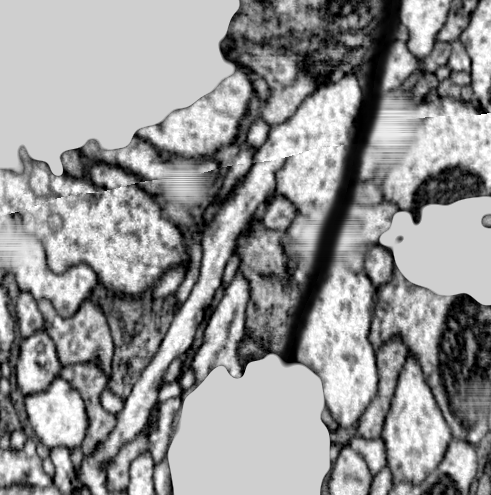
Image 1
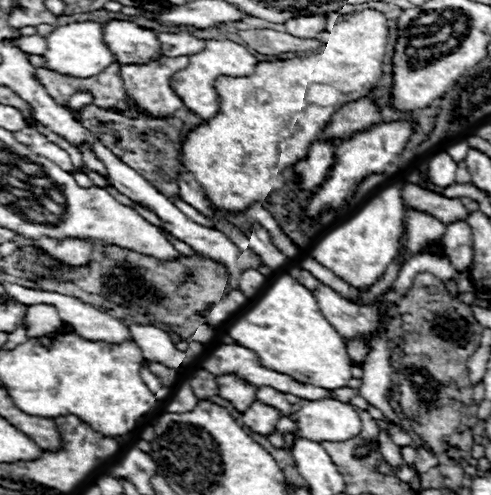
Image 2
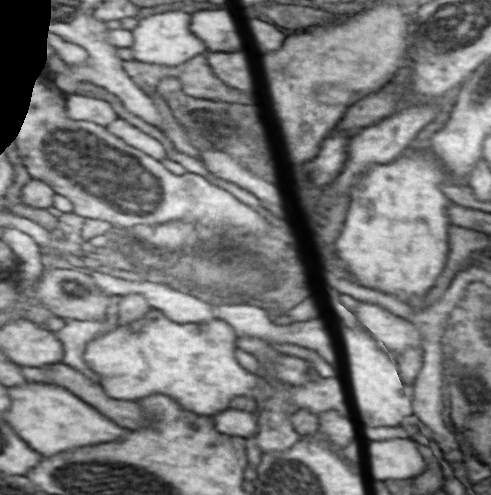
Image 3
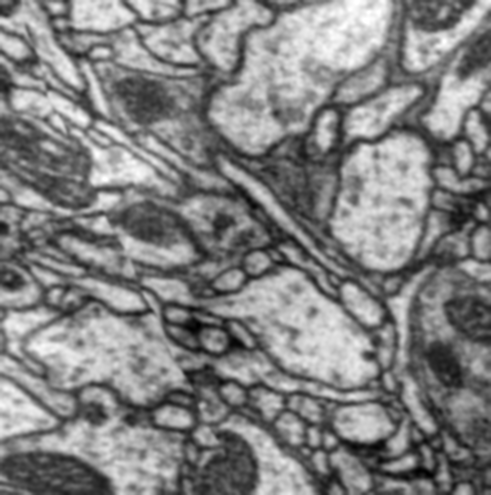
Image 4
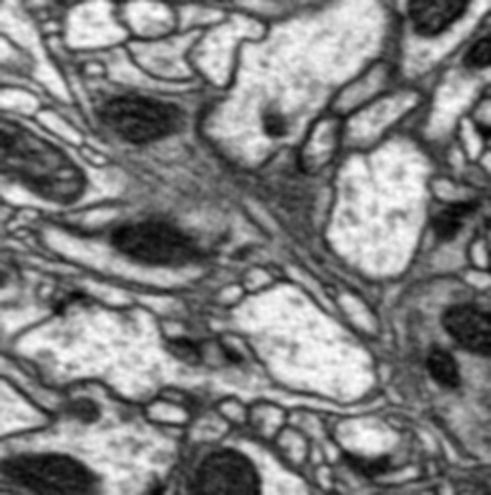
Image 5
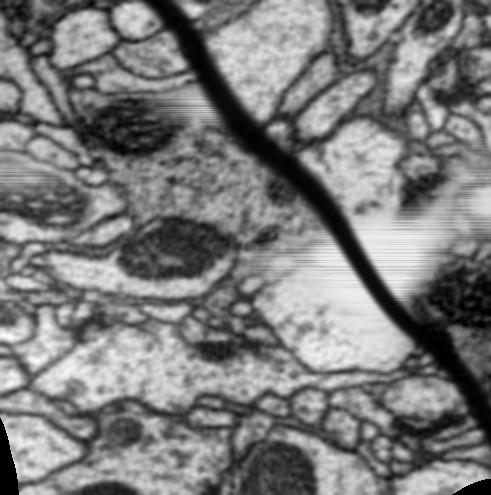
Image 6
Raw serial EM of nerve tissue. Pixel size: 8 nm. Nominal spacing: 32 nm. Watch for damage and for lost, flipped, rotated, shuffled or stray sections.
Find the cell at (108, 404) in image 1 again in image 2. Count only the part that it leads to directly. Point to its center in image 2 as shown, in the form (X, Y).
(81, 99)

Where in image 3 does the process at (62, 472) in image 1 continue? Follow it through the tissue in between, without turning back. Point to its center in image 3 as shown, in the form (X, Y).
(122, 38)

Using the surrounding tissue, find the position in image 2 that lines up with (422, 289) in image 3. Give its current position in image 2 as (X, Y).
(371, 274)

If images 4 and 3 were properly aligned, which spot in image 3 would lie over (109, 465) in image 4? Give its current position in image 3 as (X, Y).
(171, 472)

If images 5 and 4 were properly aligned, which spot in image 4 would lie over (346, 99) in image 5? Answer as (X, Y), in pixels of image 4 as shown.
(353, 87)

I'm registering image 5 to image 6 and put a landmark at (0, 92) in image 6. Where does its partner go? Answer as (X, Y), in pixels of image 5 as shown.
(15, 58)

